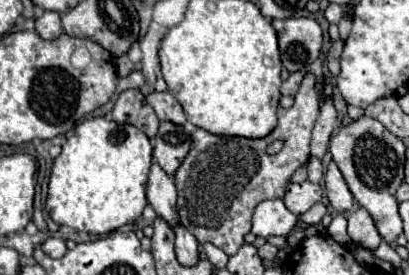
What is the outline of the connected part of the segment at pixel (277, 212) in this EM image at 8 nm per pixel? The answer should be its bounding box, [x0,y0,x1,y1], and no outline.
[251,199,297,239]

